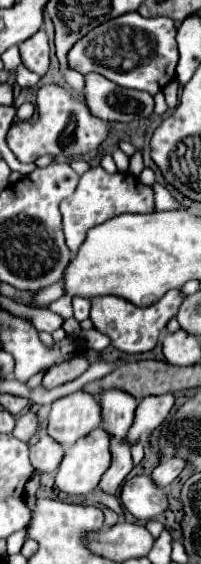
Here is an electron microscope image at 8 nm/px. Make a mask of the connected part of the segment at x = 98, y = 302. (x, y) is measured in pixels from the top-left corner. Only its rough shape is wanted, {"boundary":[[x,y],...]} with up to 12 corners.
{"boundary":[[184,293],[150,307],[92,297],[90,319],[122,353],[156,347]]}

